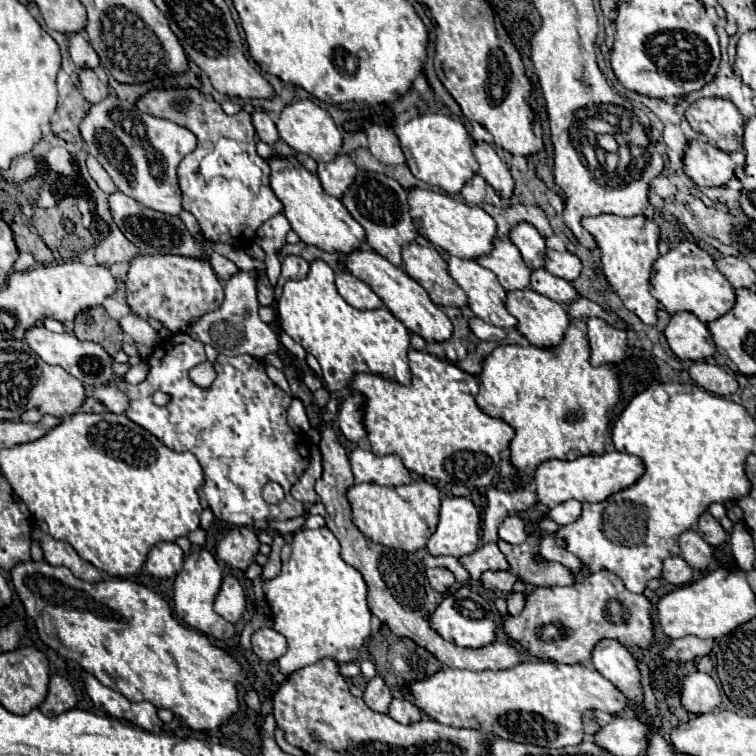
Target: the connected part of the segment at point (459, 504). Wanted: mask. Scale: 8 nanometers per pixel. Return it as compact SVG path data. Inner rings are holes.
M445 498L441 502L439 526L427 542L427 552L455 558L471 554L479 544L479 522L479 510L469 498Z

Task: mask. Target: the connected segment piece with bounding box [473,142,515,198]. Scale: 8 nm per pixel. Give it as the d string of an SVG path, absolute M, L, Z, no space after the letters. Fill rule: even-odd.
M481 142L481 144L475 144L473 152L479 162L479 174L485 178L485 182L491 184L501 198L511 198L513 186L515 186L511 172L507 164L497 156L493 146L487 142Z

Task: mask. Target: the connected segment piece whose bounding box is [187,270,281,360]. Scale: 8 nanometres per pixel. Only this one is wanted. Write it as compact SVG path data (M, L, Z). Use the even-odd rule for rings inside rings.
M239 270L235 276L231 276L225 284L225 302L219 310L215 312L207 312L203 314L197 322L193 322L187 330L187 334L203 344L211 344L219 354L225 356L239 356L239 354L251 354L257 360L263 360L267 354L271 352L279 352L281 344L277 334L269 328L269 324L265 324L259 314L259 302L257 302L257 278L259 272L257 270Z

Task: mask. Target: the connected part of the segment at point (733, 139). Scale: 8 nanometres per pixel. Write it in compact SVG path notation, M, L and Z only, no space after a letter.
M701 98L685 112L693 130L703 134L707 142L727 154L743 150L745 118L731 100Z

